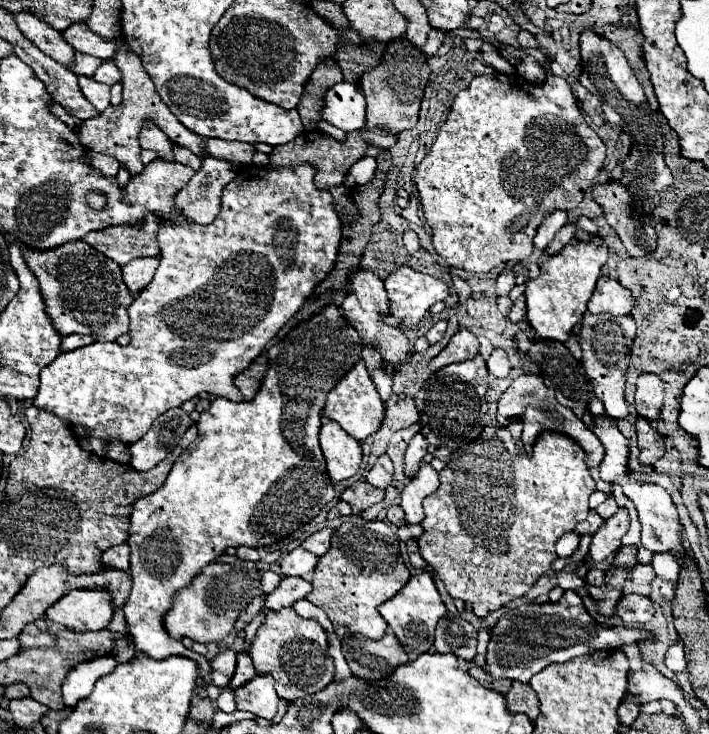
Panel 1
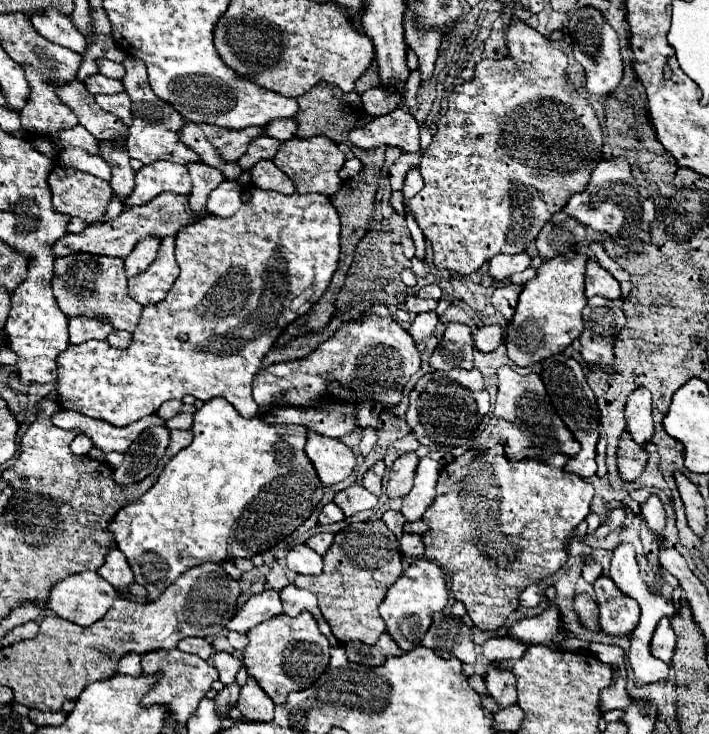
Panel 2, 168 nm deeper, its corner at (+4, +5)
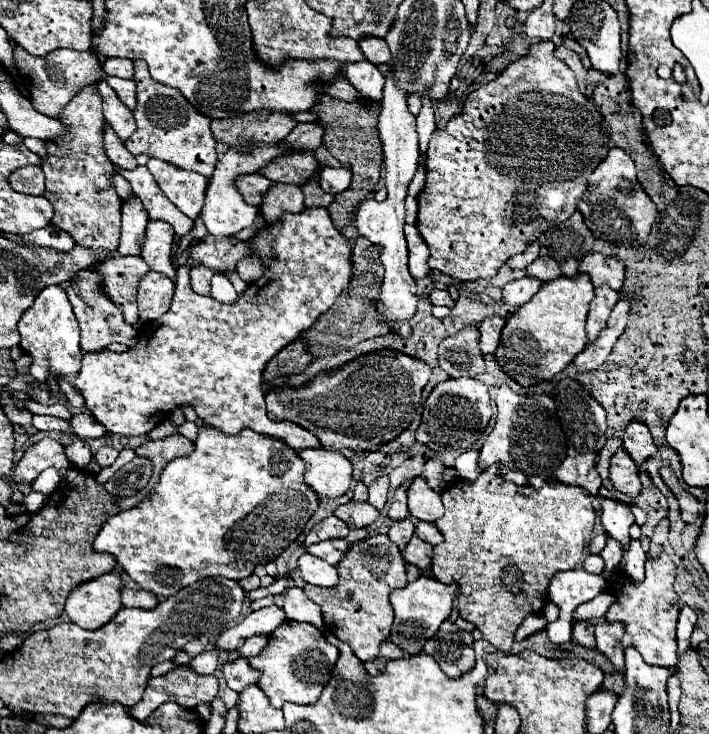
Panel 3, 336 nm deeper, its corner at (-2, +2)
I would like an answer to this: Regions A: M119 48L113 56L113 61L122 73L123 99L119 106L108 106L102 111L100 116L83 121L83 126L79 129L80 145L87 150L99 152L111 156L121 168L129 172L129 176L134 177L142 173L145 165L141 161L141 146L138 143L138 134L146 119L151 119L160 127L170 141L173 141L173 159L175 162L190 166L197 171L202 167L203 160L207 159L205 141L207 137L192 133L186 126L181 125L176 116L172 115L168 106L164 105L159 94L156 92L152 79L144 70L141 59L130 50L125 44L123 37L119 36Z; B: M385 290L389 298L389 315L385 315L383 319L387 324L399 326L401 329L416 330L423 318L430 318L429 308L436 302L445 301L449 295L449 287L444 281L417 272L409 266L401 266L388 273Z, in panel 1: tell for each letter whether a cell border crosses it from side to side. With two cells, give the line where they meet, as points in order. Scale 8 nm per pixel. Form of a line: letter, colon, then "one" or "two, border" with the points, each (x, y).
A: two, border (173, 145), (185, 146), (202, 160)
B: one

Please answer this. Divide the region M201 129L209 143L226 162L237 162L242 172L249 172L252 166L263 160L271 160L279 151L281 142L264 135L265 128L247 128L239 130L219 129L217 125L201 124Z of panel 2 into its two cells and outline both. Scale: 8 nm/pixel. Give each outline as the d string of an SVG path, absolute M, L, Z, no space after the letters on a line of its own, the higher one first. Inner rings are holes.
M201 124L201 129L209 143L226 162L238 162L246 153L249 142L265 133L265 128L239 130L219 129L217 125Z
M259 135L249 142L246 153L238 159L238 165L242 172L249 172L252 166L263 160L271 160L277 151L279 151L281 142L267 135Z

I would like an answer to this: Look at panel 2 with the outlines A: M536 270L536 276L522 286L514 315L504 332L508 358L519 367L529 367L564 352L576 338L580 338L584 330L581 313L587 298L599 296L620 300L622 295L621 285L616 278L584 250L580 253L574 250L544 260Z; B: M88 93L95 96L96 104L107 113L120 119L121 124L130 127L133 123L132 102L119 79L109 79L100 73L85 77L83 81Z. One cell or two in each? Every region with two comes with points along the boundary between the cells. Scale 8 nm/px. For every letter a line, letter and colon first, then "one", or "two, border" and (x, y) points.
A: two, border (589, 256), (584, 267), (584, 294), (587, 297)
B: two, border (123, 91), (108, 93), (94, 95)

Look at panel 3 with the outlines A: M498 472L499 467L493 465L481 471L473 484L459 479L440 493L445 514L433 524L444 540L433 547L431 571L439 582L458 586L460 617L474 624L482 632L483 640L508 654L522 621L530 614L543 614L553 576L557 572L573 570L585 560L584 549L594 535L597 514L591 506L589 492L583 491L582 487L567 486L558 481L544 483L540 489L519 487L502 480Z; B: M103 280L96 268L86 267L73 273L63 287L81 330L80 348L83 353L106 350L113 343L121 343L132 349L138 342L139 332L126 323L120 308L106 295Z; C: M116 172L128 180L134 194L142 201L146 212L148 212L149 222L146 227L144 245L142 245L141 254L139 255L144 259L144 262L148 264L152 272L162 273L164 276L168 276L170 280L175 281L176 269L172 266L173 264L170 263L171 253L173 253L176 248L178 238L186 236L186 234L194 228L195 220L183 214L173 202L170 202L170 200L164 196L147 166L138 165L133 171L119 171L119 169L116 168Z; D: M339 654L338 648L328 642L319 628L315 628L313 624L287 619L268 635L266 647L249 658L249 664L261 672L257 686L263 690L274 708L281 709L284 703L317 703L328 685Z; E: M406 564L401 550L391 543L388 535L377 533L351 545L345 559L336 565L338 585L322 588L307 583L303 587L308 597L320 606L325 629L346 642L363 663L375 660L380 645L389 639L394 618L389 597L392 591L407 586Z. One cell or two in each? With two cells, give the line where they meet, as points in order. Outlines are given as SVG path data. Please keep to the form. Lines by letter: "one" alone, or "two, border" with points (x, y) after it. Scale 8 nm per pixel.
A: one
B: one
C: two, border (149, 219), (166, 221), (174, 230), (174, 235), (177, 238)
D: one
E: one

